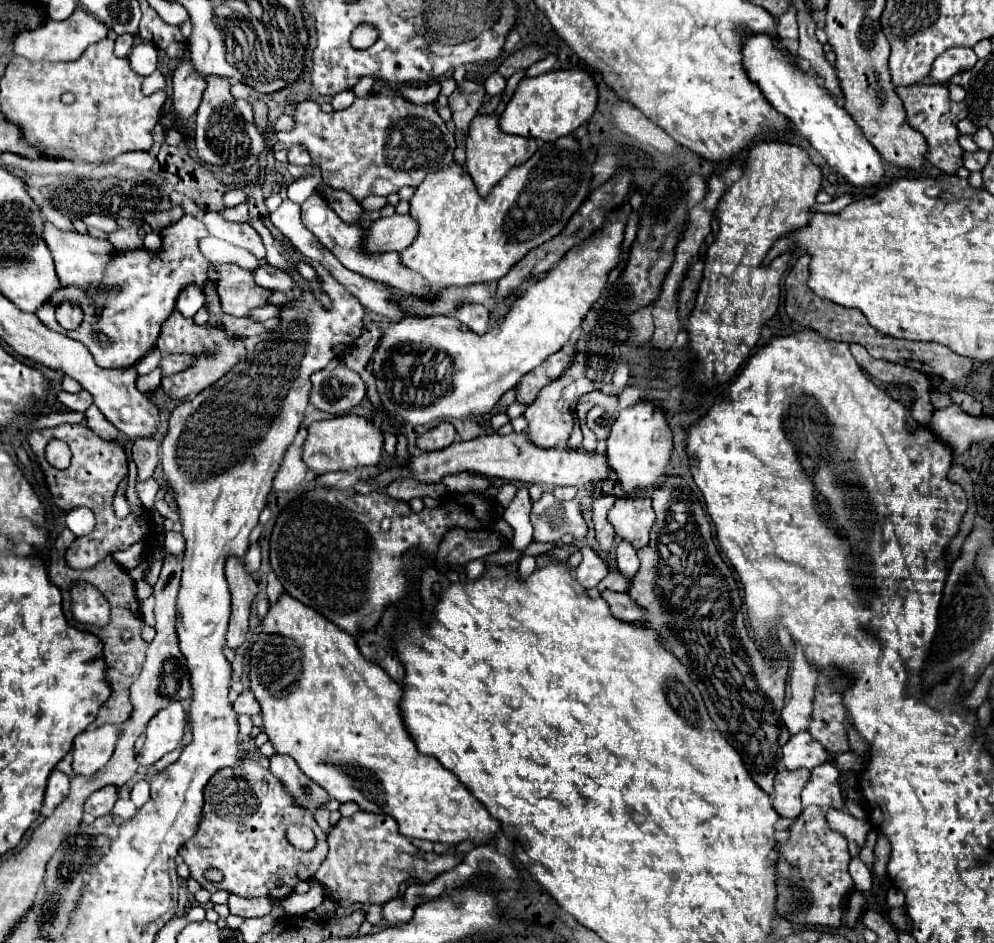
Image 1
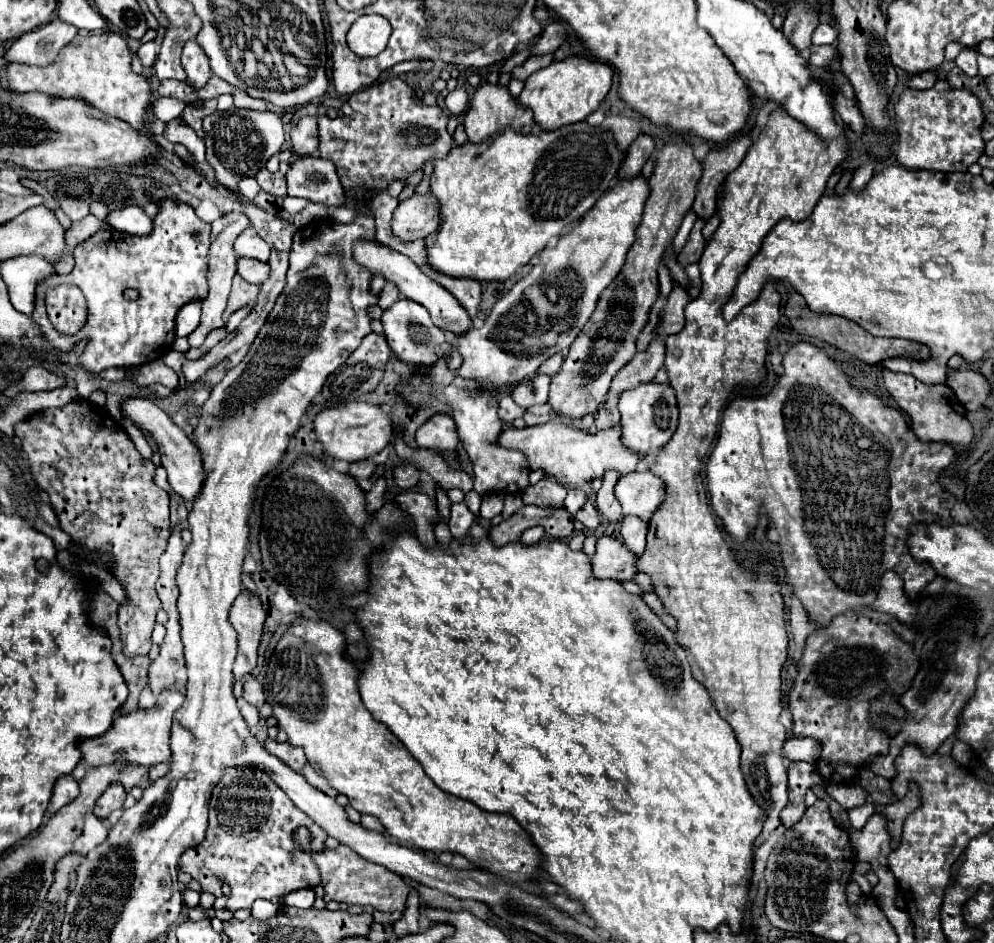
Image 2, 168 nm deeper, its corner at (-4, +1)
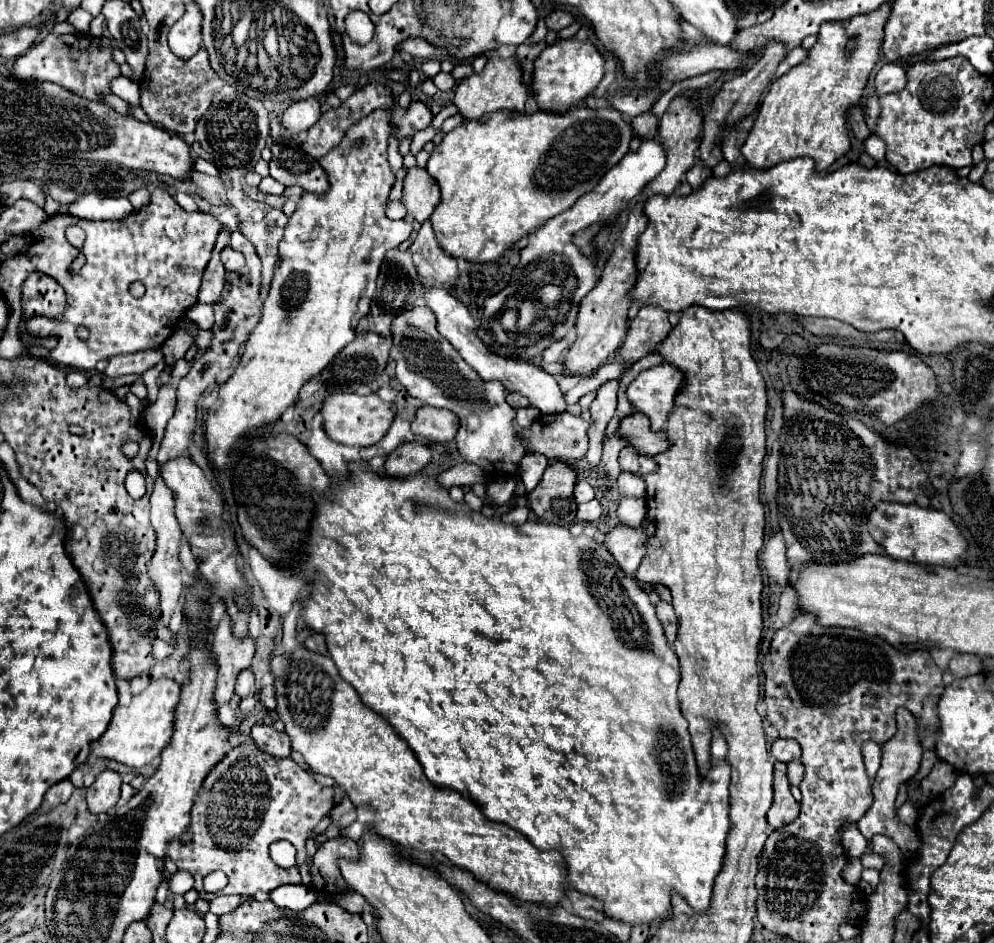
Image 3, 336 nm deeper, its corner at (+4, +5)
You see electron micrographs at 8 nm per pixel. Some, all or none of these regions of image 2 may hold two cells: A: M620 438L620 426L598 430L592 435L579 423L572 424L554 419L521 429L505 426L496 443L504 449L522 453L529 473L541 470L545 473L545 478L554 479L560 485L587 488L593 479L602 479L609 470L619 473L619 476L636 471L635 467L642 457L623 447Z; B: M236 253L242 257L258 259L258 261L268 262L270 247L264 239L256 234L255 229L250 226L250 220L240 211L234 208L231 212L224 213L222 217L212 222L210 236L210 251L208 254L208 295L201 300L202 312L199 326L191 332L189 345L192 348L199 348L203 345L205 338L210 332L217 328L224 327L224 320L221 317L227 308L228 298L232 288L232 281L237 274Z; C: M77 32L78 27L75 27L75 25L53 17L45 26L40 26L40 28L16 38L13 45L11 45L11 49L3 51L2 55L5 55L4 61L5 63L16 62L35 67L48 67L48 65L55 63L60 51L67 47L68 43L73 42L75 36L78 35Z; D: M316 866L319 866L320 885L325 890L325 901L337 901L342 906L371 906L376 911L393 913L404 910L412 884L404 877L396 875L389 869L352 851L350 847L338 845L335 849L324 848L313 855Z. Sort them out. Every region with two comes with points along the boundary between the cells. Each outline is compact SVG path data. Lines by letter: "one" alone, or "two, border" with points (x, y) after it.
A: one
B: two, border (249, 226), (233, 242), (233, 249), (236, 252)
C: one
D: one

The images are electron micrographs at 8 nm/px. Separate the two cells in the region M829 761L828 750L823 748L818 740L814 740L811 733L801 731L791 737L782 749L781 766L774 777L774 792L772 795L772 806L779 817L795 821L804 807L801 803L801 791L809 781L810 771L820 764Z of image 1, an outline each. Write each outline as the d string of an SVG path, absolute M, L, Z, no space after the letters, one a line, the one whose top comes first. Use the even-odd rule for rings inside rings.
M806 731L789 737L789 741L782 749L781 766L788 770L805 768L811 771L828 761L828 750L825 750L823 745L818 740L814 740L811 733Z
M780 767L774 777L772 806L779 817L795 821L804 807L801 803L801 791L809 781L810 771L805 768L788 770Z

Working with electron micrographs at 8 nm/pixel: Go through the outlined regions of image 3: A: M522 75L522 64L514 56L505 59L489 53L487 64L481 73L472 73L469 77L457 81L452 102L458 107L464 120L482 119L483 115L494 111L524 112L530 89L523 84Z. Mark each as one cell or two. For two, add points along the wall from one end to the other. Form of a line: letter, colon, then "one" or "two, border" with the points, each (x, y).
A: one

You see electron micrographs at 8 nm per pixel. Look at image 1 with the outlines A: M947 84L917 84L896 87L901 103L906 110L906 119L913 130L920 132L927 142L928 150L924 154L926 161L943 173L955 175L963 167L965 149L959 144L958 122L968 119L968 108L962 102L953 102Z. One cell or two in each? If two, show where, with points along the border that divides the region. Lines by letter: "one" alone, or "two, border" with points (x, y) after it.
A: one

